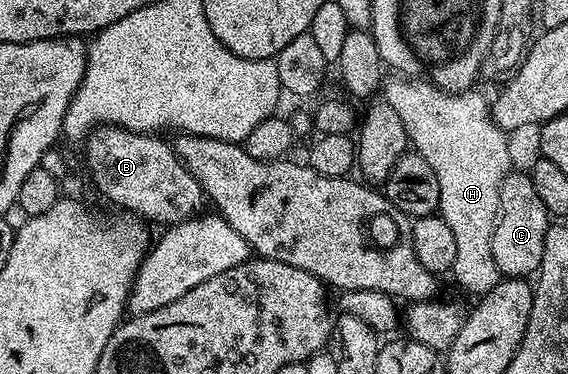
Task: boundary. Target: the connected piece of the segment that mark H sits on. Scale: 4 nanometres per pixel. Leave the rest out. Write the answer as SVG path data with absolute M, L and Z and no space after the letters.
M399 74L392 77L392 80L391 77L384 79L381 85L382 99L387 100L393 110L397 110L407 131L408 141L413 145L414 151L425 158L429 166L433 166L433 174L437 174L437 186L441 186L438 215L449 222L449 230L453 230L453 239L457 245L457 258L453 258L450 275L455 276L456 282L465 291L472 292L472 297L484 296L501 279L497 262L493 262L493 230L499 213L501 182L513 168L507 146L508 133L498 128L491 119L488 97L483 97L476 90L452 94L419 78L404 78Z

